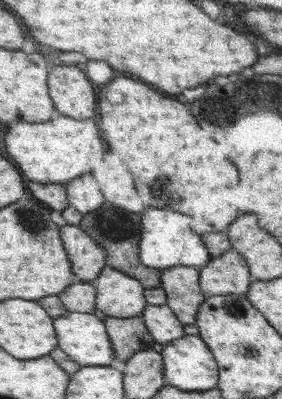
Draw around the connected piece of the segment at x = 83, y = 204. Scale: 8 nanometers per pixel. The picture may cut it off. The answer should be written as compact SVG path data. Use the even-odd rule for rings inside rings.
M86 174L84 178L76 178L76 182L63 184L69 205L80 214L88 214L104 204L104 196L92 174Z

